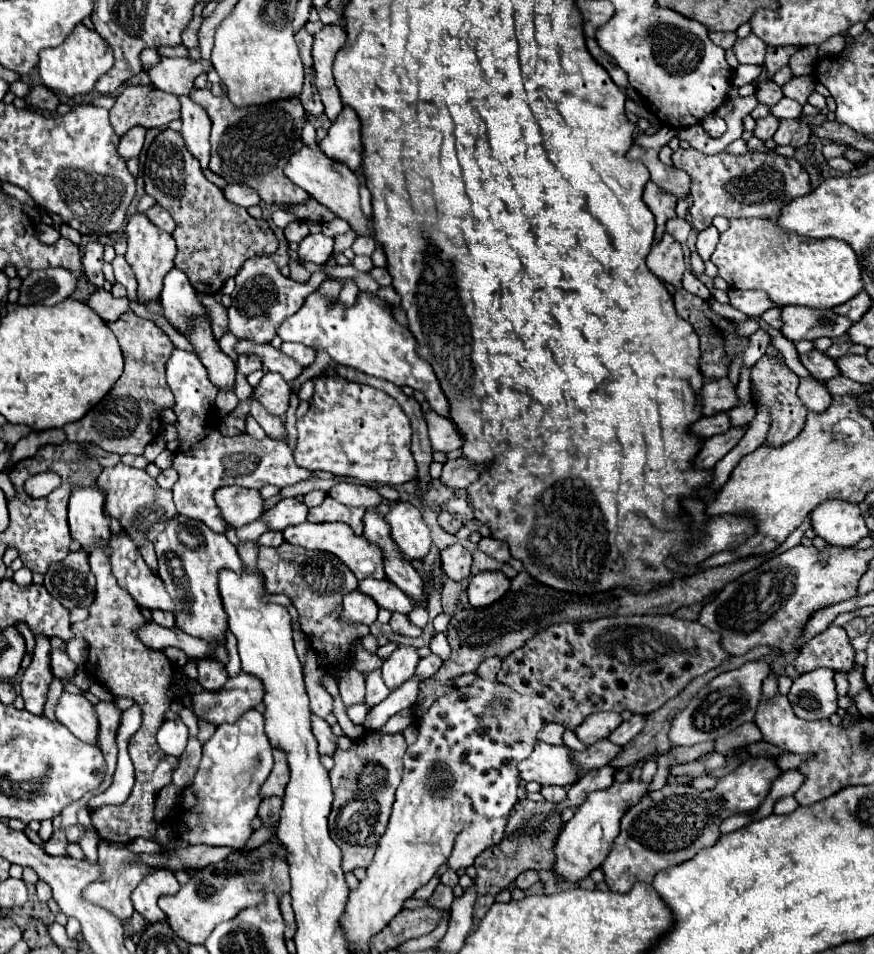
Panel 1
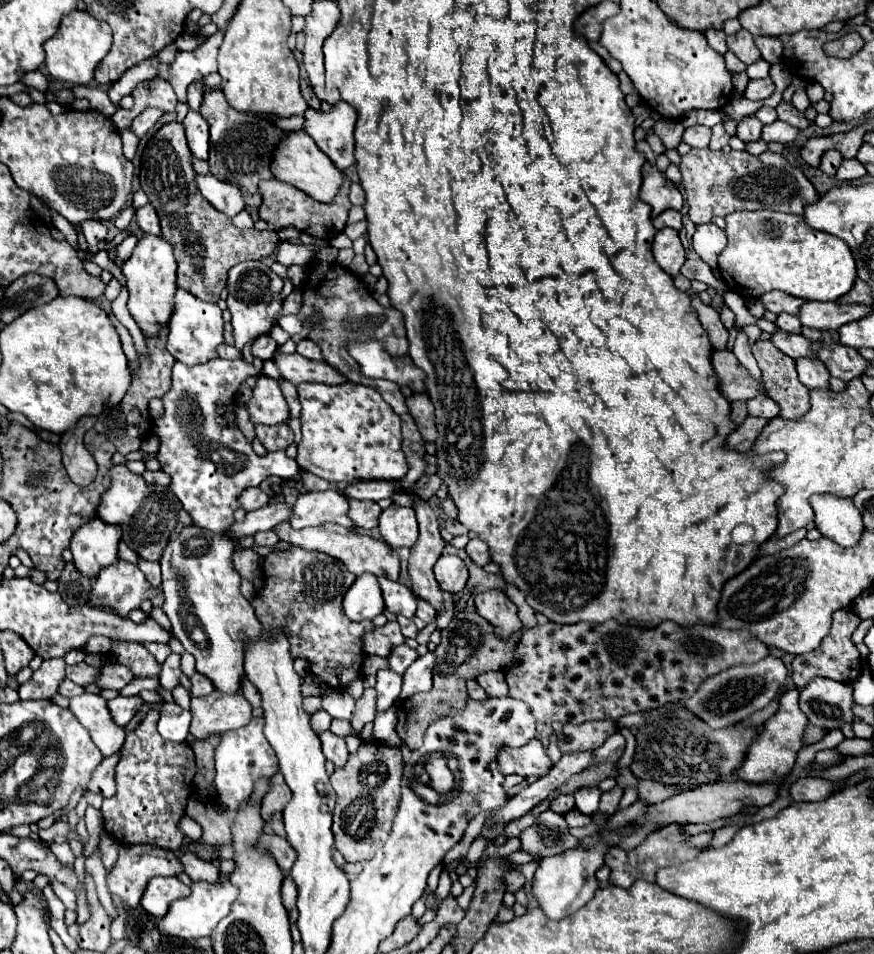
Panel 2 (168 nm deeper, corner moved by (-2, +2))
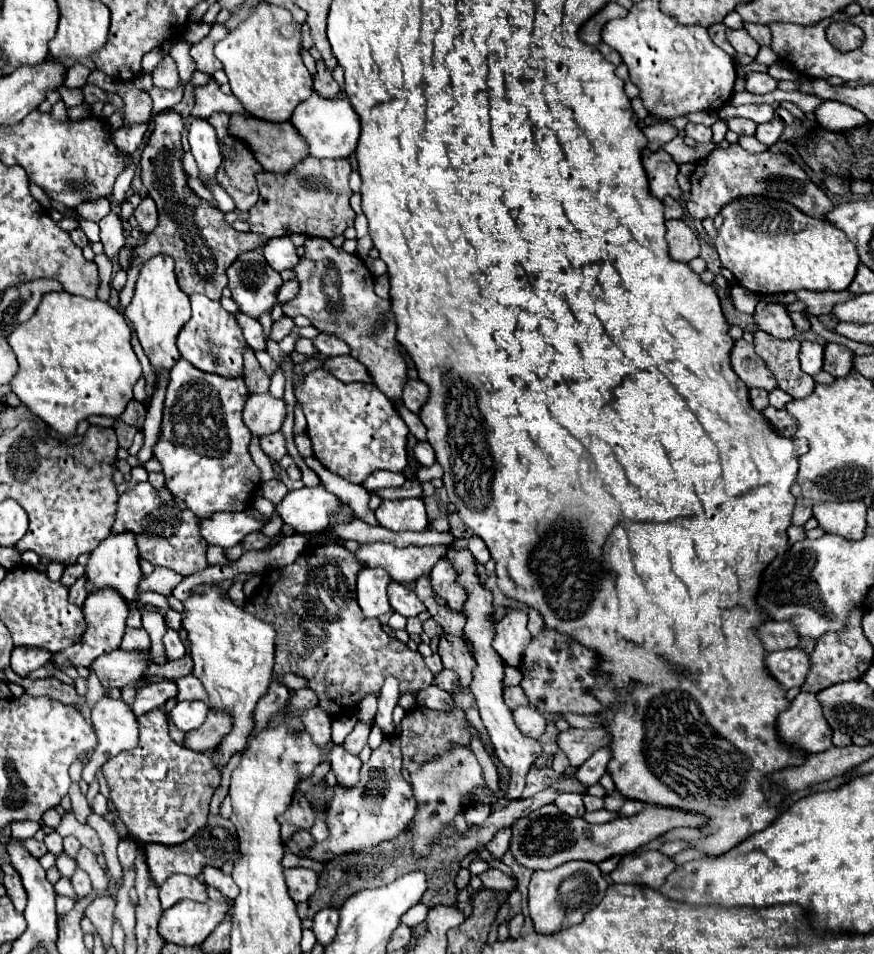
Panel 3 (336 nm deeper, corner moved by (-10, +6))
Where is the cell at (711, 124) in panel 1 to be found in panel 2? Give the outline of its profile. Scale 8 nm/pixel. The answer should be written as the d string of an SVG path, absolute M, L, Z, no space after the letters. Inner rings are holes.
M692 126L692 128L686 128L682 140L692 148L706 148L710 144L710 136L712 136L712 130L708 126Z

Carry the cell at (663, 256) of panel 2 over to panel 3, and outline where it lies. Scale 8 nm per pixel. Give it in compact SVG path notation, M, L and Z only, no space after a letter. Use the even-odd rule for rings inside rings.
M666 220L666 242L674 260L690 262L700 254L700 240L696 232L682 220Z

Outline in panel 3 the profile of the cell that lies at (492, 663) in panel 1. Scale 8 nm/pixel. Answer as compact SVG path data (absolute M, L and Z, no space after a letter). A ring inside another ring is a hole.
M514 686L514 688L504 690L504 704L510 710L516 710L518 706L526 706L528 698L526 698L526 694L524 694L524 690L520 686Z

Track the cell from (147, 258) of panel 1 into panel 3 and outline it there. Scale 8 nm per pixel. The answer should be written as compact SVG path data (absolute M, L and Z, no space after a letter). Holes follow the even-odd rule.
M156 256L142 264L140 278L138 278L136 290L134 290L134 298L126 306L124 316L132 322L136 336L142 344L142 350L148 356L150 364L154 366L156 378L160 378L162 370L170 370L180 360L180 352L176 348L176 338L178 338L178 332L182 330L182 326L190 320L190 300L178 288L172 258Z

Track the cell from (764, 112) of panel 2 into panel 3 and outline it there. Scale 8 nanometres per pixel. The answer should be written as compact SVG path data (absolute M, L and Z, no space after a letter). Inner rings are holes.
M726 104L724 108L718 110L720 118L732 118L732 116L744 116L756 124L768 122L770 118L774 118L774 110L768 104L746 104L746 106L730 106Z

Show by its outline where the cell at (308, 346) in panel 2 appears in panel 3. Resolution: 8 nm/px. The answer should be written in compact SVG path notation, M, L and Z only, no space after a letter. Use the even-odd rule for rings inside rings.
M318 334L314 340L314 346L322 356L340 356L340 354L350 354L350 348L344 340L332 336L332 334Z

